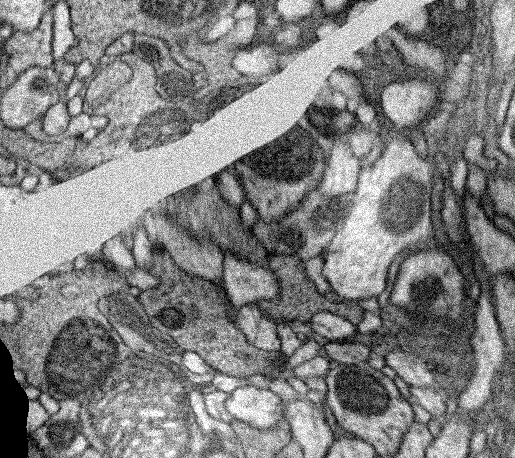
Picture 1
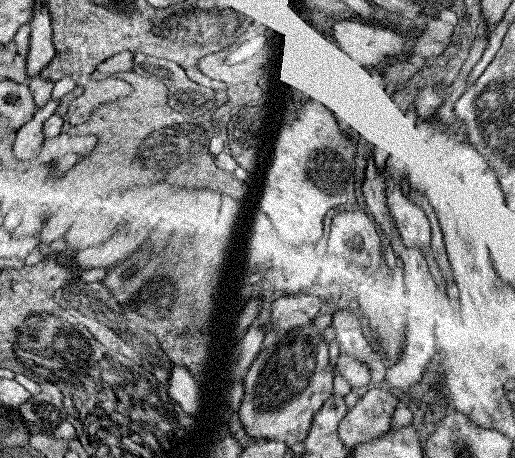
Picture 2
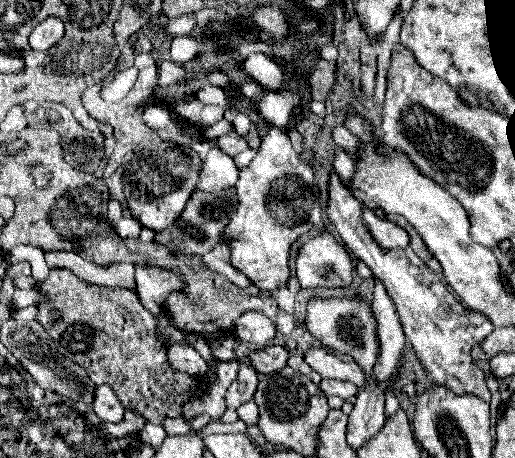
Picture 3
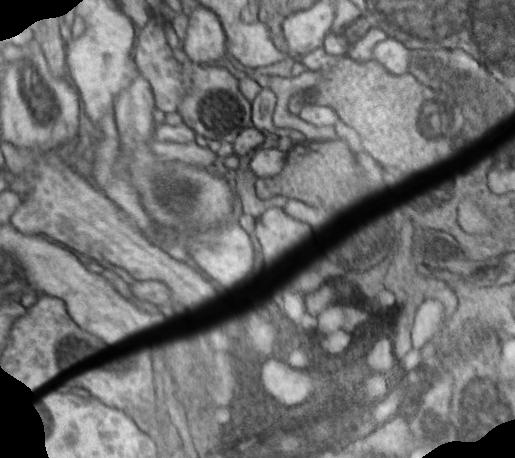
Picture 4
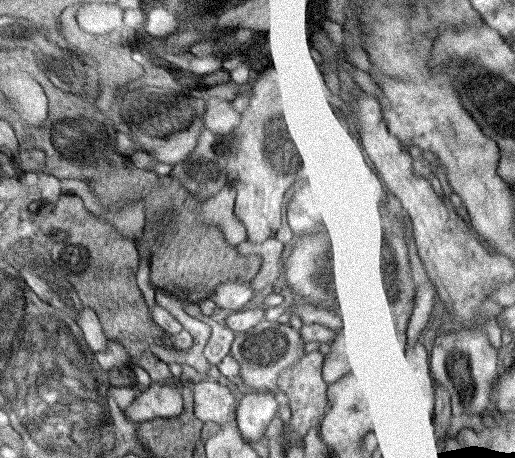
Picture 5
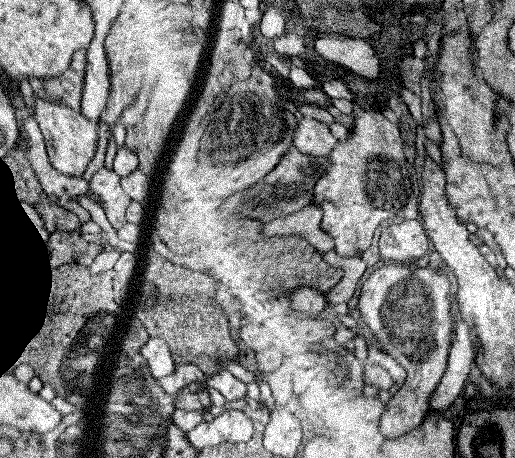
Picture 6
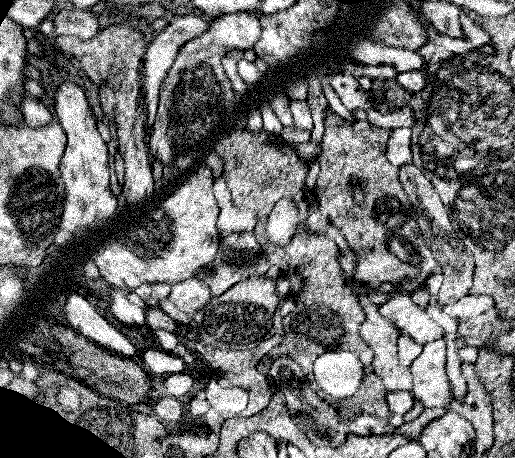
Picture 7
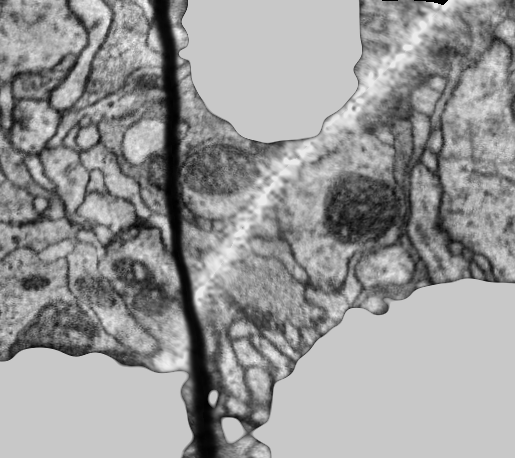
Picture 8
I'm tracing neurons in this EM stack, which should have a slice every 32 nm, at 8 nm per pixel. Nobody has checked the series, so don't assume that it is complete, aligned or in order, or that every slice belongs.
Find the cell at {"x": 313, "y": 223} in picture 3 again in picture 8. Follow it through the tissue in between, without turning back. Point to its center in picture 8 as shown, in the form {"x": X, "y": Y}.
{"x": 347, "y": 206}

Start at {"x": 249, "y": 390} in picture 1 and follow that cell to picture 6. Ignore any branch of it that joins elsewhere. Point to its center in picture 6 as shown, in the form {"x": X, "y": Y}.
{"x": 234, "y": 426}

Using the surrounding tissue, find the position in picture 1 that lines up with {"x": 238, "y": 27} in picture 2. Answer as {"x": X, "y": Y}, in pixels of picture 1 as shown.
{"x": 208, "y": 4}

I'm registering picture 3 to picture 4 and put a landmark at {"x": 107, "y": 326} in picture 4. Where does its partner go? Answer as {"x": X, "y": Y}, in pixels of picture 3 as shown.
{"x": 436, "y": 204}

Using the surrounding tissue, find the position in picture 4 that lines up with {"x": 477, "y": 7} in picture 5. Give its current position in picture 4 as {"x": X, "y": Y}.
{"x": 130, "y": 424}

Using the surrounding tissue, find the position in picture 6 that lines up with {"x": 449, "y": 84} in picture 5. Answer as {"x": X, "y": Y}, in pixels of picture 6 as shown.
{"x": 508, "y": 164}

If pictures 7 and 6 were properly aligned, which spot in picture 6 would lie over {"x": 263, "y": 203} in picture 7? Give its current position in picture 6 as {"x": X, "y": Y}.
{"x": 251, "y": 248}

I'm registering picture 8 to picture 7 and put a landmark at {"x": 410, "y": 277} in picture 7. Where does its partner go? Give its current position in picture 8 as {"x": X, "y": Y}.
{"x": 122, "y": 250}

